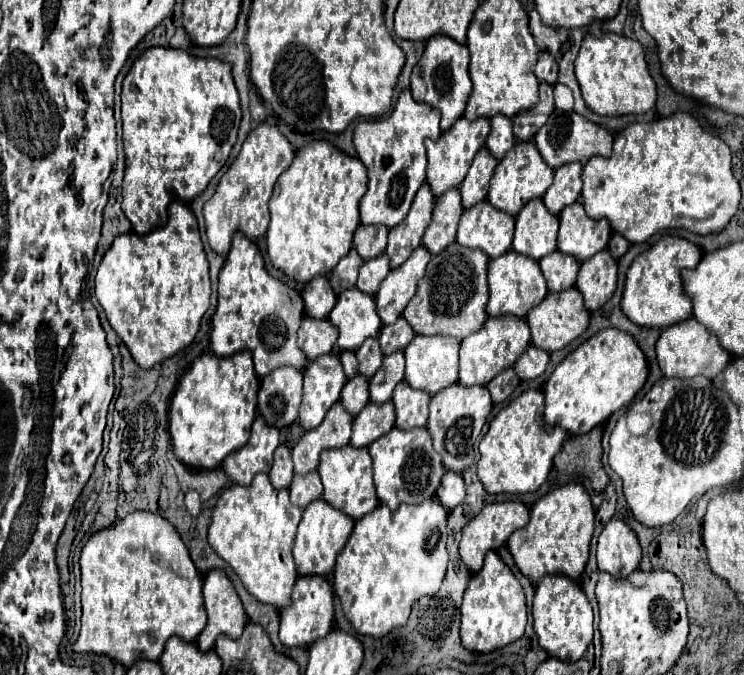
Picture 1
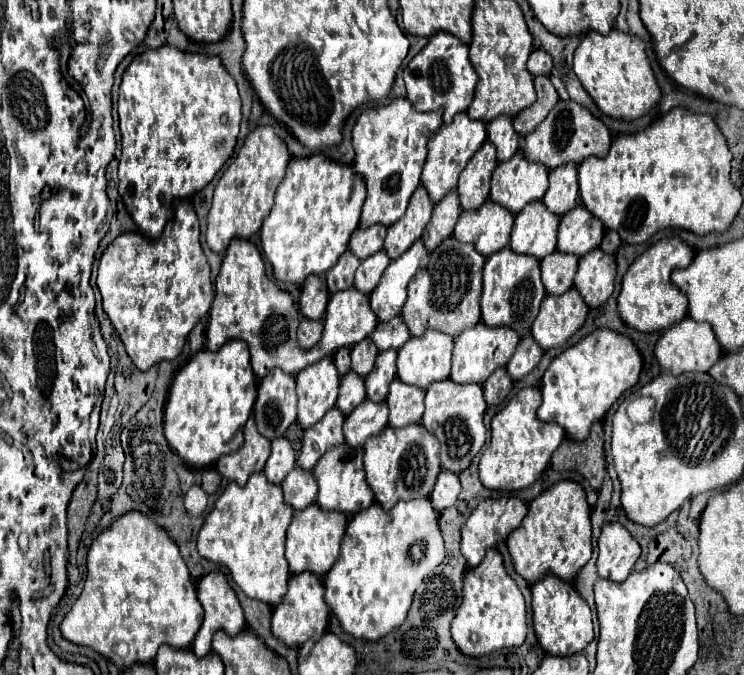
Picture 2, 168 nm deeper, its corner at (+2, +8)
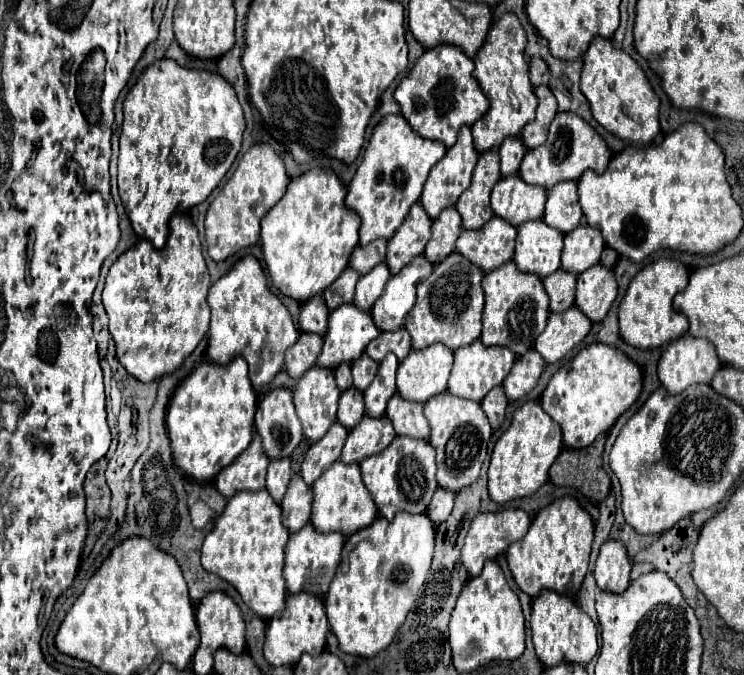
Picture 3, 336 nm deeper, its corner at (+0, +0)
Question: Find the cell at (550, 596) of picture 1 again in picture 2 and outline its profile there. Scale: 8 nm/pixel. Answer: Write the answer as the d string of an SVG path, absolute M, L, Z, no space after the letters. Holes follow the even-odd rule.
M547 574L531 586L533 592L533 628L539 644L545 652L557 656L571 656L583 652L583 648L593 640L593 620L585 598L575 590L571 582L559 576Z

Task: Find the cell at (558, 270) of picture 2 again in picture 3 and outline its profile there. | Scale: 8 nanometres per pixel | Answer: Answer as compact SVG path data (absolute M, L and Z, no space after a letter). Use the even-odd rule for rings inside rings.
M563 268L543 280L543 286L551 300L551 312L565 312L575 304L575 282L577 276L573 272L565 272Z

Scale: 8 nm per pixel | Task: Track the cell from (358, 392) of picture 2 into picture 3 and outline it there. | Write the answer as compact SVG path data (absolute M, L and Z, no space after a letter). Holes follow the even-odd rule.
M349 388L339 398L339 410L337 410L337 422L343 424L347 430L355 428L359 420L365 416L363 406L363 394L357 388Z

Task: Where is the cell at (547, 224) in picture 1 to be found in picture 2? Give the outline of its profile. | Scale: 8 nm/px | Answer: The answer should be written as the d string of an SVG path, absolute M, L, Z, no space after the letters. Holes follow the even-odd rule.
M541 200L527 204L517 216L511 232L511 248L519 254L543 260L557 248L559 216L549 212Z

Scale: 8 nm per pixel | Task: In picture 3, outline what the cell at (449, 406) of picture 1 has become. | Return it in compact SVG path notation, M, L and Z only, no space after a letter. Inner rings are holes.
M443 392L425 402L425 416L431 426L429 444L437 452L437 484L451 492L459 492L471 486L479 476L491 438L491 426L481 404L473 400L461 400L449 396L449 392Z

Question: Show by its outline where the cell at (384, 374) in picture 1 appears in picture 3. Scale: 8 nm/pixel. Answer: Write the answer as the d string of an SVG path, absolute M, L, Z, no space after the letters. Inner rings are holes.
M389 354L381 364L379 364L379 372L373 380L373 384L363 392L365 396L365 414L379 418L381 414L385 414L387 402L389 398L395 394L395 372L397 372L397 358L393 354Z

